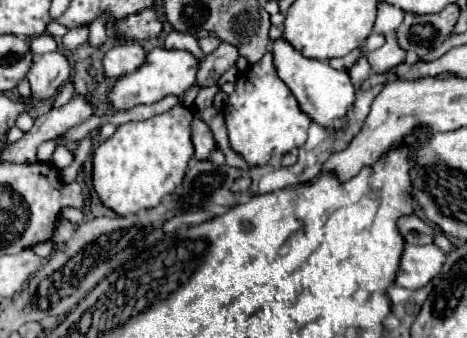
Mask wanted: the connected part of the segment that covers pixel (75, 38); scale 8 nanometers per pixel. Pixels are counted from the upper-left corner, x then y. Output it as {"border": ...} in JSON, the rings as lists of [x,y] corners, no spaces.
{"border":[[[78,26],[78,28],[72,28],[64,38],[62,38],[62,44],[68,48],[68,50],[74,50],[76,46],[88,42],[88,26]]]}

